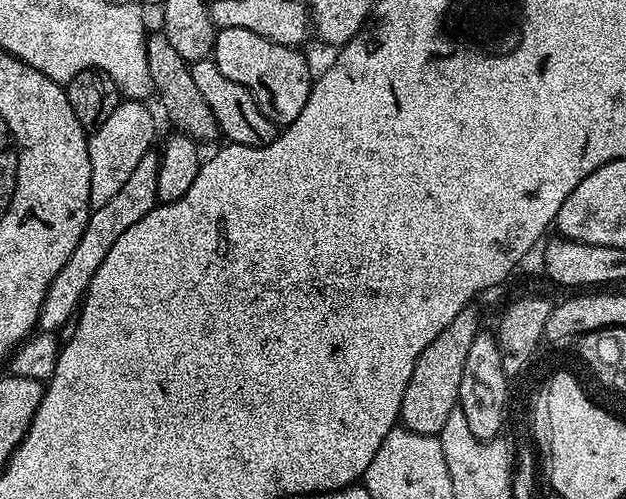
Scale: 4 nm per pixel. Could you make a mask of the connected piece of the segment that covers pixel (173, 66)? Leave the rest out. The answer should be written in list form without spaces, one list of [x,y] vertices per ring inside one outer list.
[[[161,30],[151,31],[146,38],[146,53],[148,54],[148,74],[153,91],[158,92],[158,100],[166,111],[166,116],[175,124],[177,131],[183,136],[191,136],[199,145],[205,146],[209,140],[219,139],[216,114],[212,114],[208,102],[200,94],[196,87],[196,81],[192,79],[190,64],[180,54],[176,54],[172,42],[168,42],[165,32]]]

